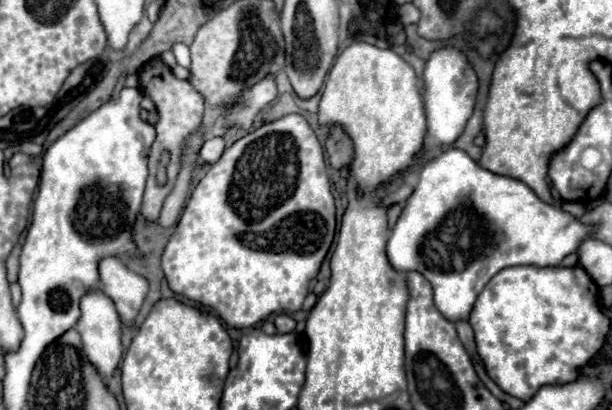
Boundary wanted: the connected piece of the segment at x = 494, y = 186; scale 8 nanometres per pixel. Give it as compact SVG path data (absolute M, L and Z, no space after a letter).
M450 147L422 165L418 185L406 199L390 231L386 255L396 271L420 271L432 283L436 309L446 319L452 319L452 323L458 323L460 319L468 321L476 297L498 271L512 265L560 265L566 255L578 253L580 243L588 239L592 231L594 225L586 225L564 209L540 201L522 181L496 175L472 161L468 153Z

